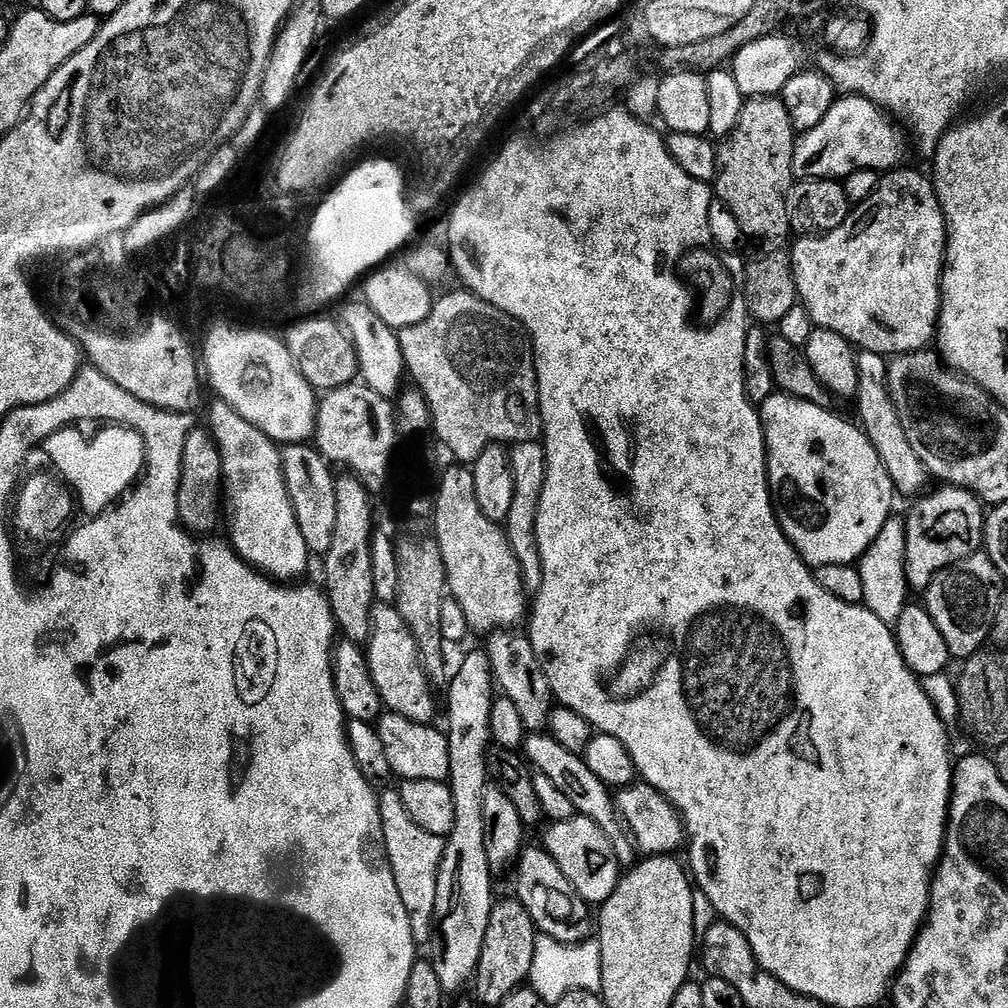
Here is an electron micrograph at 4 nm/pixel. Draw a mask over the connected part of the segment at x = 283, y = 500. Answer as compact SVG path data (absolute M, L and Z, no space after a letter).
M216 402L212 408L210 431L218 442L222 454L224 467L222 492L226 497L227 515L228 512L232 515L232 537L230 537L232 547L247 564L251 564L257 572L263 572L273 581L295 581L300 578L295 576L300 576L307 570L310 553L306 546L306 538L302 538L296 511L284 481L284 458L281 449L275 440L271 440L262 430L258 430L246 418L242 418L242 414L238 414L230 405L223 402Z

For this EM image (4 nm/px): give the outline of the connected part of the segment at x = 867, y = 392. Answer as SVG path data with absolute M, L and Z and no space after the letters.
M861 351L856 357L858 366L858 390L855 399L860 400L860 420L866 435L878 450L882 462L892 479L892 487L904 496L916 496L928 484L930 473L922 462L920 455L910 446L910 438L906 438L906 430L902 430L900 415L896 409L893 397L890 395L888 382L889 361L873 352Z

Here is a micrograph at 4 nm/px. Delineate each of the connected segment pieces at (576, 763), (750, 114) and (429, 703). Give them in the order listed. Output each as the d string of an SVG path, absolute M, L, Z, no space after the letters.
M551 734L529 735L523 741L522 752L529 765L536 772L546 774L546 778L550 778L558 790L561 790L562 794L566 794L575 813L590 817L610 838L611 844L615 848L616 857L622 866L630 866L635 863L636 848L633 843L630 843L629 835L624 833L619 812L616 811L613 793L607 784L603 783L598 776L595 776L581 755L574 754L569 749L562 747Z
M749 99L736 128L727 137L728 149L721 151L718 156L715 199L728 207L742 235L765 244L768 250L779 249L783 245L780 243L792 232L786 202L788 190L794 183L792 159L797 139L796 128L790 122L790 114L784 104Z
M377 603L372 610L372 634L366 645L370 674L378 686L381 705L389 712L402 714L419 724L432 724L436 716L436 700L432 697L433 685L420 663L416 640L406 626L402 614L391 604Z

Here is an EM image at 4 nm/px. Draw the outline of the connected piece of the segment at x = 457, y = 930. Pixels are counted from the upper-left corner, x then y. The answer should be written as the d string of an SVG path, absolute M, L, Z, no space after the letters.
M487 651L472 652L460 664L460 669L450 676L448 691L448 749L450 750L450 770L446 783L452 787L454 794L454 830L446 838L444 857L441 859L440 873L437 876L437 906L435 919L438 921L438 936L444 939L444 949L440 960L435 961L438 978L442 980L445 993L452 994L459 988L469 987L475 977L478 958L482 954L482 942L486 938L486 926L490 922L490 910L494 903L492 896L492 879L494 873L488 864L486 850L486 818L484 817L484 791L487 790L488 749L490 747L491 710L494 701L494 677L492 666L488 661Z

